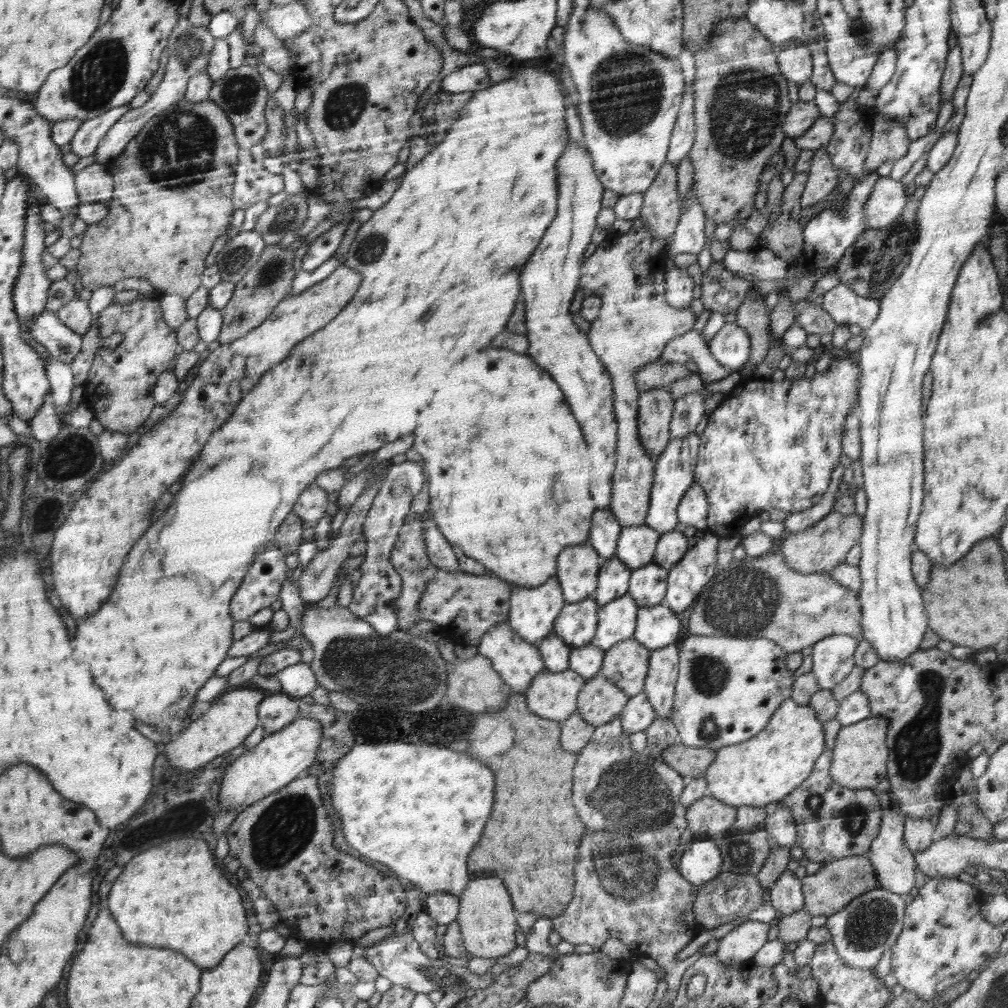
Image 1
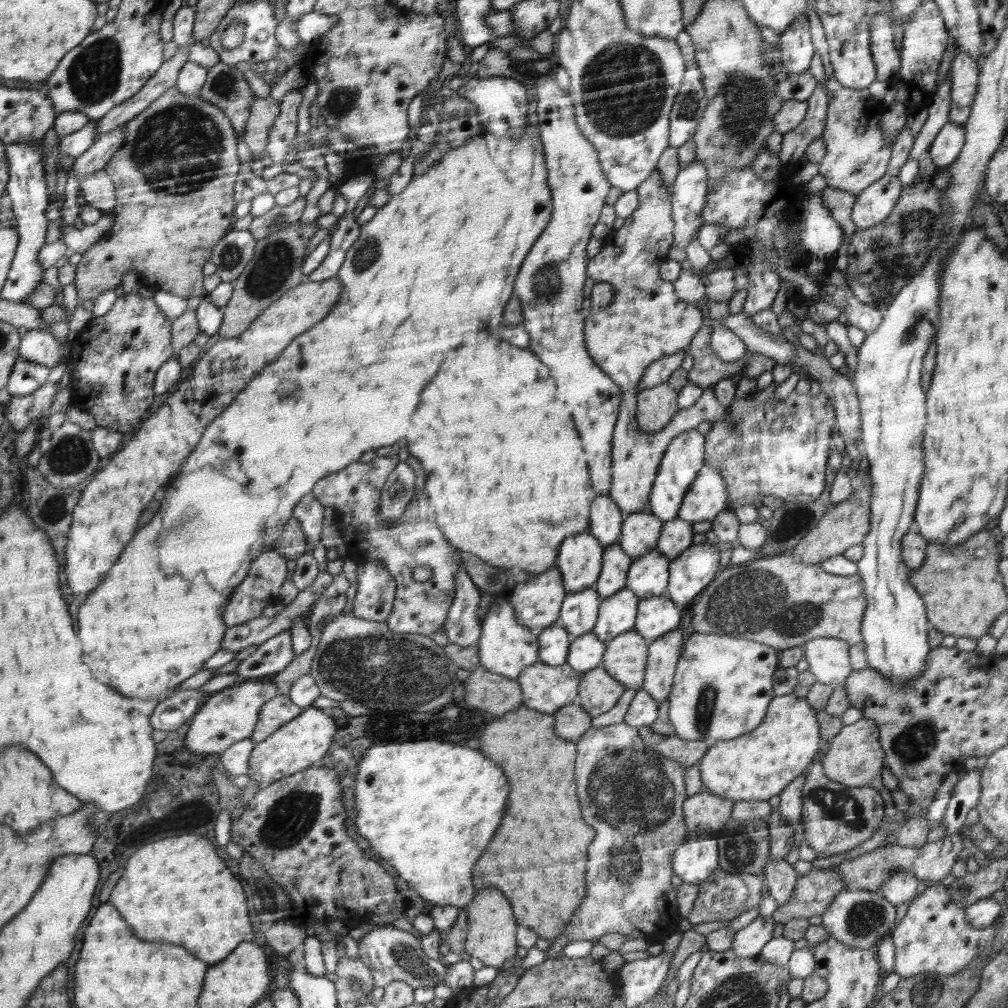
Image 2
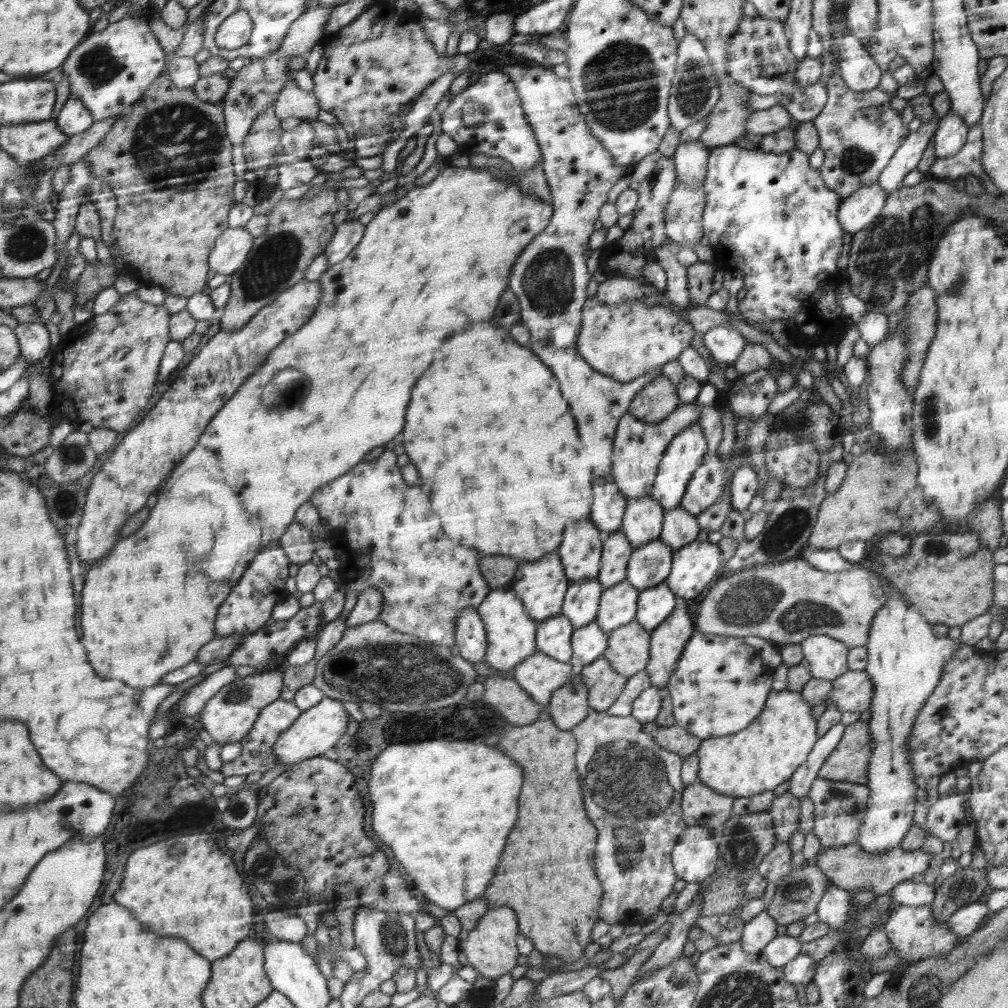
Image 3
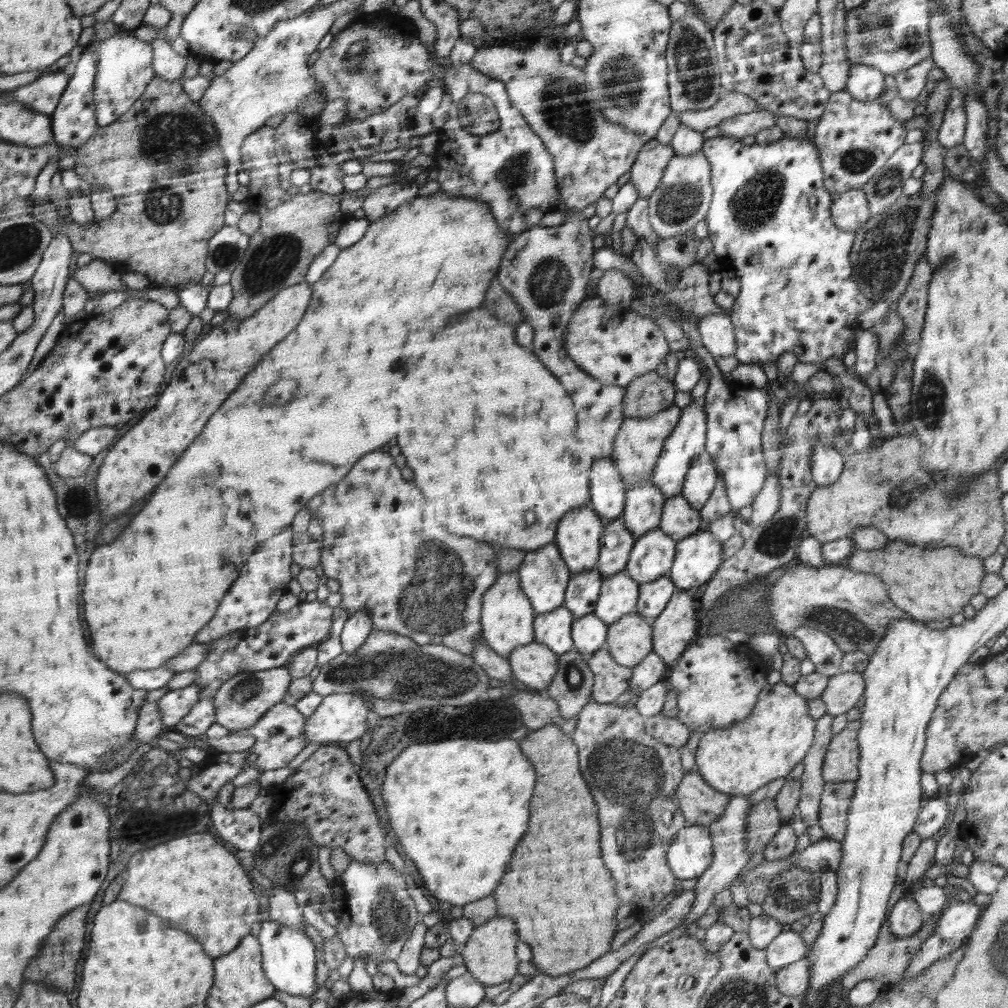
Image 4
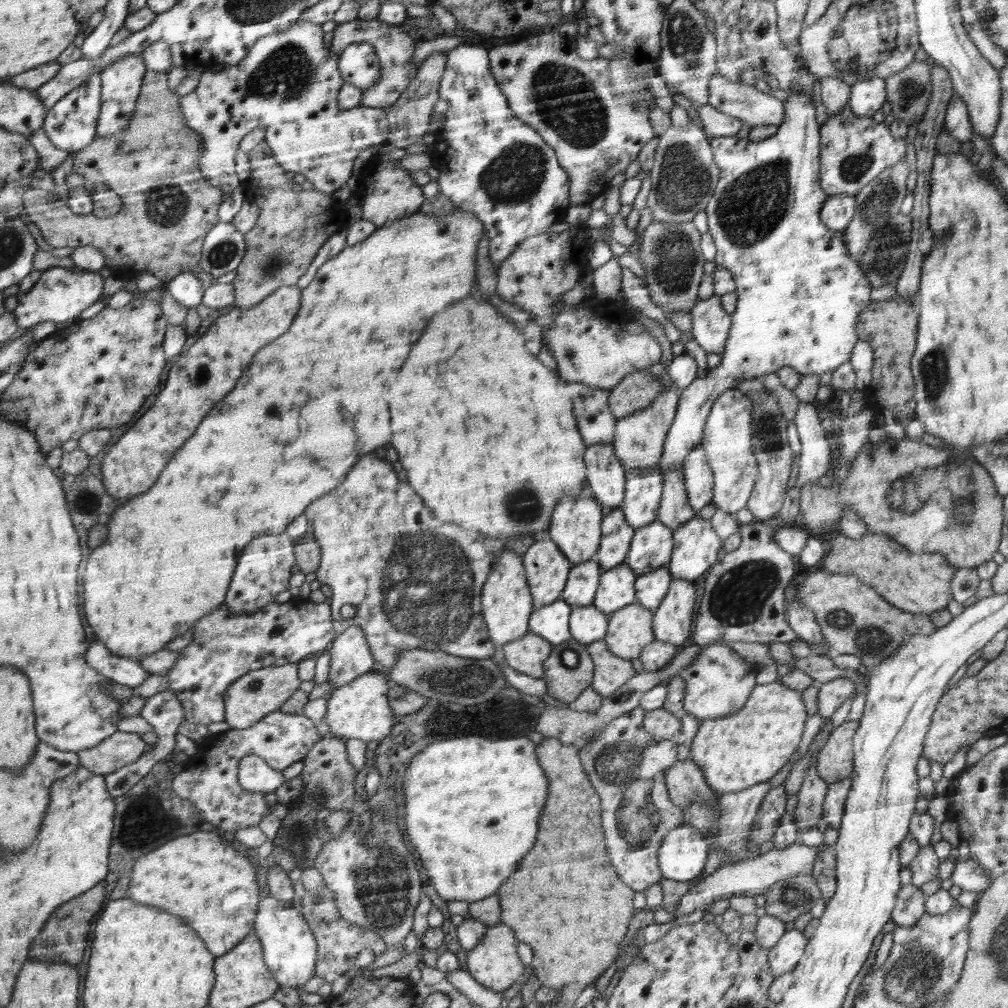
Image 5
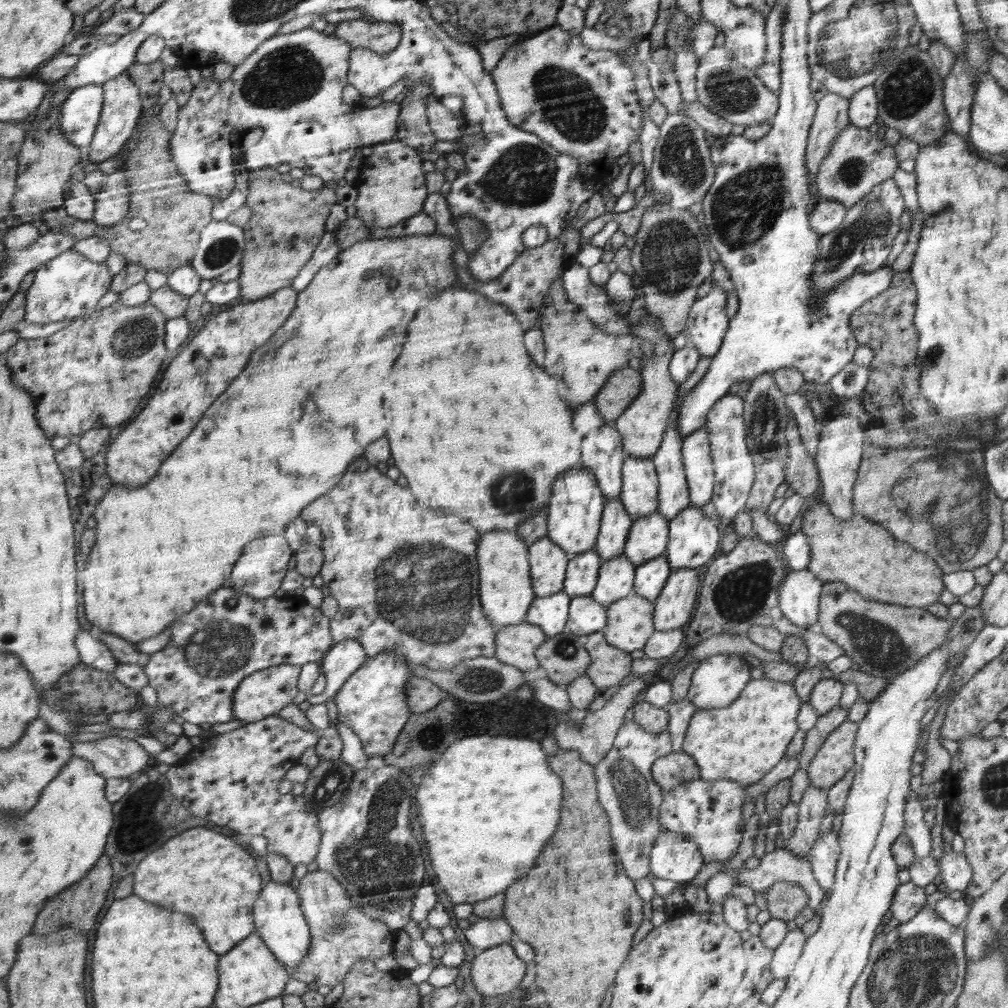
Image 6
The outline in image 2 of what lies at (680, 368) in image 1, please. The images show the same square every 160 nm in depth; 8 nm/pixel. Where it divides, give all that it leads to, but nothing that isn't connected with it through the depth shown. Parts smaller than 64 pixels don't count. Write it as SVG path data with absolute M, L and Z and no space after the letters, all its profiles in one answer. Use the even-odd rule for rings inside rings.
M703 325L690 341L688 354L693 357L693 368L688 375L688 382L697 384L703 389L714 386L720 380L729 378L731 374L742 374L748 361L747 355L736 362L726 363L716 358L710 339L713 328Z

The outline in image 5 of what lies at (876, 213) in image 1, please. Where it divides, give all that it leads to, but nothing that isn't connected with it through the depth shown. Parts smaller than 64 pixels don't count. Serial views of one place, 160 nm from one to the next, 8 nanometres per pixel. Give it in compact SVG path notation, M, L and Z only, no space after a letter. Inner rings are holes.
M838 195L830 196L823 208L821 220L832 231L844 231L854 217L855 210L858 206L855 196Z

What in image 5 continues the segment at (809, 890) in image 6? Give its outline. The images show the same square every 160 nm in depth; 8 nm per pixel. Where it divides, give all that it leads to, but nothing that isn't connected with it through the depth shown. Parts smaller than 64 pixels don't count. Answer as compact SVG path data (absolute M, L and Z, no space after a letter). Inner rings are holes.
M799 843L780 850L770 850L766 854L758 854L751 859L722 865L714 873L708 875L703 881L692 887L684 894L673 914L673 920L693 913L695 910L708 909L714 902L732 895L746 895L749 897L766 894L773 884L786 880L788 877L811 874L814 861L818 854L826 850L824 844L820 847L808 847Z

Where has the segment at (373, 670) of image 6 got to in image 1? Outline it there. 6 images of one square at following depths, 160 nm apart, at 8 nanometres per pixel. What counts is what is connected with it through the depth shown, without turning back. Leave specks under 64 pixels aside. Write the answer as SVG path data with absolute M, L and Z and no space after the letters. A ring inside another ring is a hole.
M299 716L286 728L265 735L254 748L247 749L227 766L218 791L219 810L246 810L256 802L263 801L269 794L291 785L300 772L312 766L322 740L322 723L310 717Z

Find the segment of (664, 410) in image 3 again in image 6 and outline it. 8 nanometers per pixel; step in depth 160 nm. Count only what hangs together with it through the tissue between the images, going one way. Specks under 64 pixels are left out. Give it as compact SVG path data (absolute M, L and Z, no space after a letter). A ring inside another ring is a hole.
M624 366L612 374L593 401L599 415L608 425L614 425L618 417L636 401L644 386L640 371Z

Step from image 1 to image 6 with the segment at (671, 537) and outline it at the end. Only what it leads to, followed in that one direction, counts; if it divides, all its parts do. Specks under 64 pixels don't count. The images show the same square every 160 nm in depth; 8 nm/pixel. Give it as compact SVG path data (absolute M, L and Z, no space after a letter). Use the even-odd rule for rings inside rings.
M672 414L672 430L664 440L664 450L651 458L655 469L659 471L659 513L671 521L687 508L688 489L687 474L684 474L683 444L680 430L676 426L677 414Z

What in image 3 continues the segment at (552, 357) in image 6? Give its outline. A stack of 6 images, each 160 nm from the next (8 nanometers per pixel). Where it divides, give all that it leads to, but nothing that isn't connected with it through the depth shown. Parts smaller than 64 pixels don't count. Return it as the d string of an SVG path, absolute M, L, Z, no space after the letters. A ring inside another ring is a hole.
M664 295L654 307L646 303L624 303L618 308L609 305L596 306L596 310L585 309L583 329L576 342L580 356L596 371L622 383L678 360L683 349L691 346L696 330L686 314L672 311L670 303Z

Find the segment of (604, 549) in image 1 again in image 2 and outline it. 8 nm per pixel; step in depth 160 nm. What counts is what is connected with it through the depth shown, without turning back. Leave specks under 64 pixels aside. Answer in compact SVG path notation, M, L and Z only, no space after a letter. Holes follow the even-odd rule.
M598 494L590 504L588 532L595 535L604 546L618 542L624 519L618 505L608 494Z

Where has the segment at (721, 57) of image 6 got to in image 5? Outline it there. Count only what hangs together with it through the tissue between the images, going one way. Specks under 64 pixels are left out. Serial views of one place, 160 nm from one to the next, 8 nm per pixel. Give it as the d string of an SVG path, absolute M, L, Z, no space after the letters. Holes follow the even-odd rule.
M718 70L709 84L708 103L718 112L739 118L752 127L779 125L786 118L785 105L780 99L726 78Z

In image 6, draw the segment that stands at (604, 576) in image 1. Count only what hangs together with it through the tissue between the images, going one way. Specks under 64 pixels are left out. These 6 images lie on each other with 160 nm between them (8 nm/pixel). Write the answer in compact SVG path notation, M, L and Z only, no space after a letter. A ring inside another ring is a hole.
M619 497L609 498L602 512L599 540L594 548L599 557L610 561L622 555L631 526L632 518L626 512L623 502Z

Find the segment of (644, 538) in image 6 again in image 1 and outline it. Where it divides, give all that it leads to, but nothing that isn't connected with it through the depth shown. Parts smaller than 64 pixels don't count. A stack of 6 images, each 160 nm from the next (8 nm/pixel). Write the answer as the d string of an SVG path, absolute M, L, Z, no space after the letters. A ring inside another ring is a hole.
M654 561L643 569L630 574L630 588L627 593L640 607L660 605L666 598L667 578L670 575Z

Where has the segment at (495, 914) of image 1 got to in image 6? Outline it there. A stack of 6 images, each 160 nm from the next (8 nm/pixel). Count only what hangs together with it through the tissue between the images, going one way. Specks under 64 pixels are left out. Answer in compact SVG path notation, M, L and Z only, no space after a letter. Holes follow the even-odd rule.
M508 942L477 954L471 964L470 978L483 996L512 993L521 984L526 970L526 962Z

